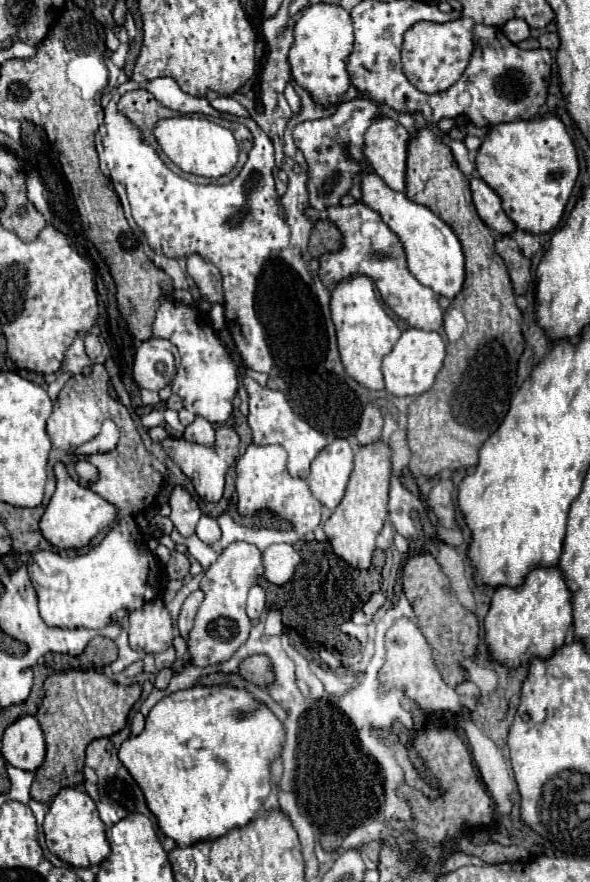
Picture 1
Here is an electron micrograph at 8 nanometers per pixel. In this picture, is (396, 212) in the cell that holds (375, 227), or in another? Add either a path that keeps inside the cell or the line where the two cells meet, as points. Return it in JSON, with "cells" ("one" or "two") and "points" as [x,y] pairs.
{"cells":"two","points":[[361,200],[362,203],[375,209],[382,216],[384,223],[400,238],[404,246],[410,273],[422,285],[429,287]]}

